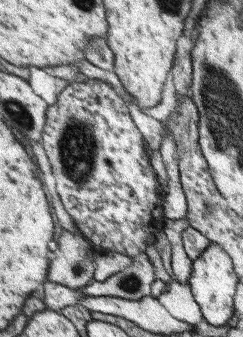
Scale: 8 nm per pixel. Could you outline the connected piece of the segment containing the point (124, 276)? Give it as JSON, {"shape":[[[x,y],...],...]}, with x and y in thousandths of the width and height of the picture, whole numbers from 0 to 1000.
{"shape":[[[601,745],[539,760],[543,780],[424,837],[383,834],[329,864],[350,878],[473,878],[519,890],[576,890],[626,872],[626,849],[642,837],[634,780],[609,766]]]}

